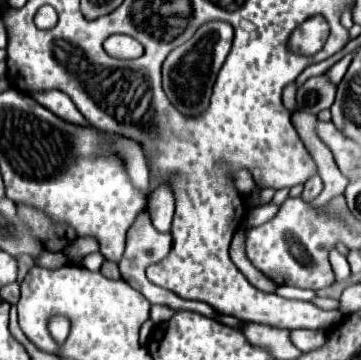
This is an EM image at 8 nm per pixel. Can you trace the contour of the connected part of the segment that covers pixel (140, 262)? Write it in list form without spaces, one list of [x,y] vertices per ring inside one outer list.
[[[140,213],[138,217],[136,217],[136,221],[134,221],[134,225],[130,227],[130,231],[128,231],[128,237],[126,237],[126,251],[124,251],[124,255],[122,255],[122,261],[120,261],[120,275],[122,275],[122,279],[130,285],[130,287],[134,287],[136,291],[140,291],[150,303],[158,303],[158,305],[168,305],[168,307],[172,307],[174,311],[194,311],[194,313],[200,313],[200,315],[206,315],[206,317],[216,317],[216,311],[210,307],[210,305],[206,305],[206,303],[202,303],[202,301],[186,301],[186,299],[182,299],[182,297],[178,297],[176,293],[172,293],[172,291],[168,291],[168,289],[162,289],[162,287],[158,287],[158,285],[152,285],[148,279],[146,279],[146,275],[144,275],[144,271],[146,271],[146,267],[150,265],[150,263],[154,263],[154,261],[162,261],[168,253],[170,253],[170,247],[172,247],[172,237],[170,237],[170,233],[158,233],[156,229],[154,229],[154,225],[150,223],[150,217],[148,217],[148,213]]]

